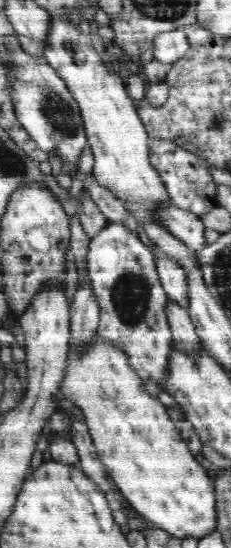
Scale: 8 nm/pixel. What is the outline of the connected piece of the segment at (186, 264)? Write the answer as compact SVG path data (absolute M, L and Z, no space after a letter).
M51 16L51 20L52 31L49 32L48 42L44 43L43 56L64 79L74 100L78 102L88 146L94 155L92 174L96 182L112 191L122 201L126 211L134 215L136 222L143 226L150 241L176 260L185 271L200 269L197 252L188 249L174 234L168 233L157 223L157 208L165 207L171 198L158 177L158 170L150 165L150 136L138 117L134 100L128 95L126 81L102 64L100 53L94 49L90 37L82 33L79 27L62 19L62 16Z

